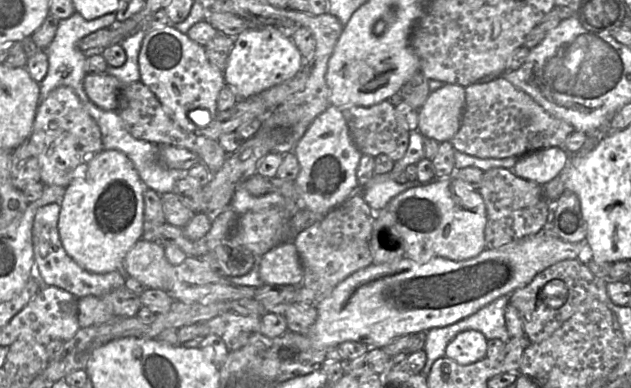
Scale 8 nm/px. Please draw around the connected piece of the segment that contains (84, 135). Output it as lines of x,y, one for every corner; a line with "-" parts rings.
68,86
56,88
39,103
29,140
37,148
40,182
45,186
67,188
78,176
78,166
104,150
100,127

